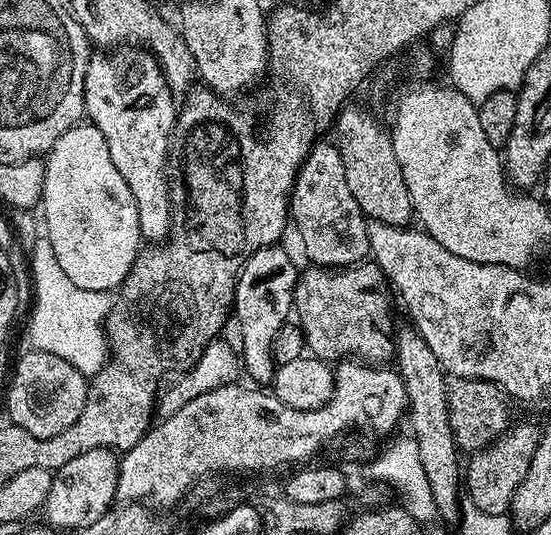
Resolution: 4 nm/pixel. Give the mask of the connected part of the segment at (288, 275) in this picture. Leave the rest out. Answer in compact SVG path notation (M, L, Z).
M275 244L273 246L265 246L254 251L247 258L242 271L238 273L238 283L234 286L234 305L233 313L238 314L238 326L242 329L242 350L240 346L240 362L250 373L249 381L254 384L270 384L274 381L274 371L276 363L274 361L273 350L274 341L277 332L283 326L283 323L291 317L292 307L294 304L294 285L298 283L299 267L294 267L294 262L290 259L290 254L285 250L285 245Z

